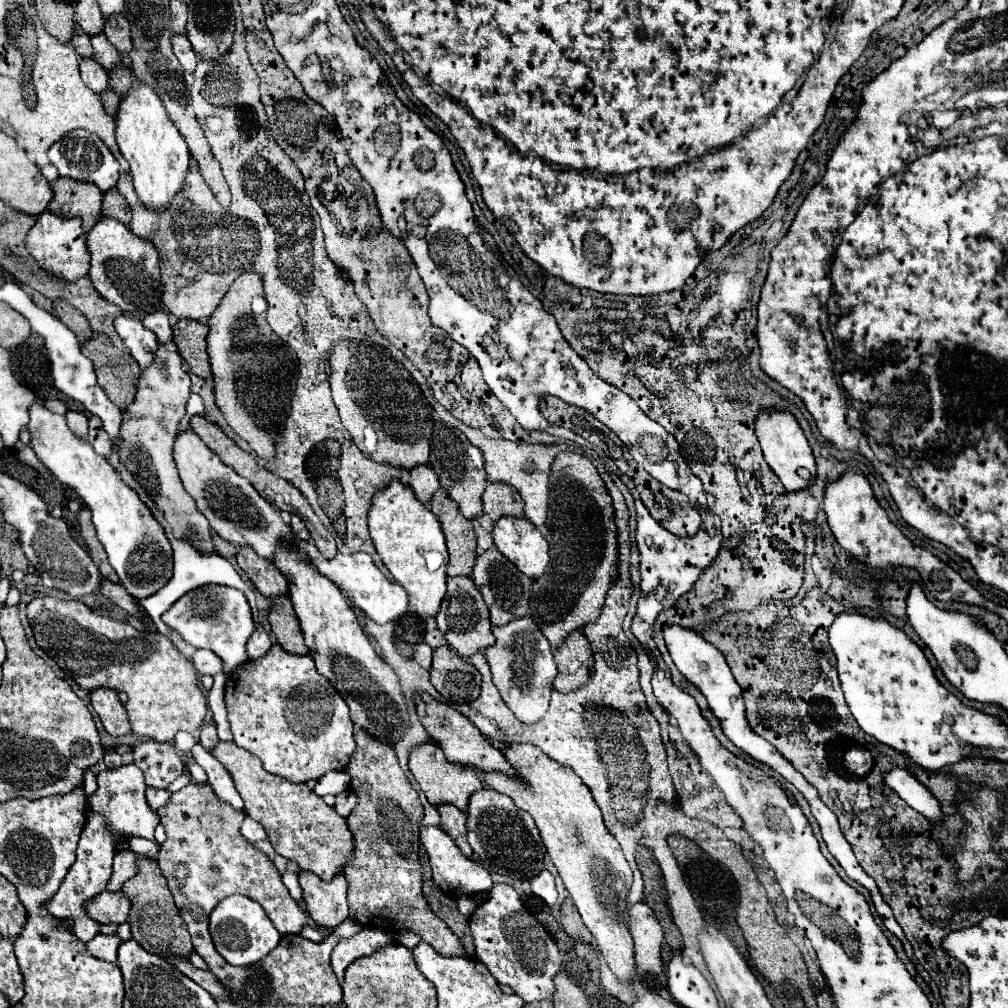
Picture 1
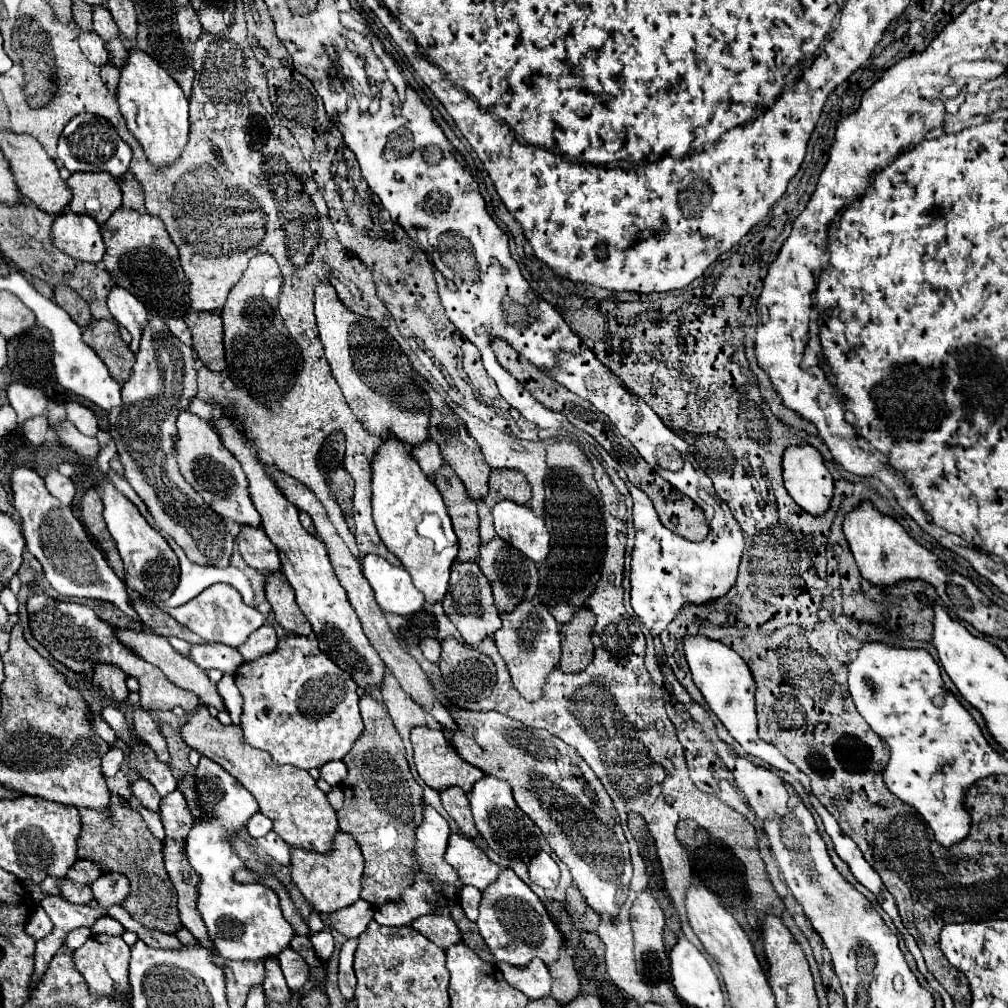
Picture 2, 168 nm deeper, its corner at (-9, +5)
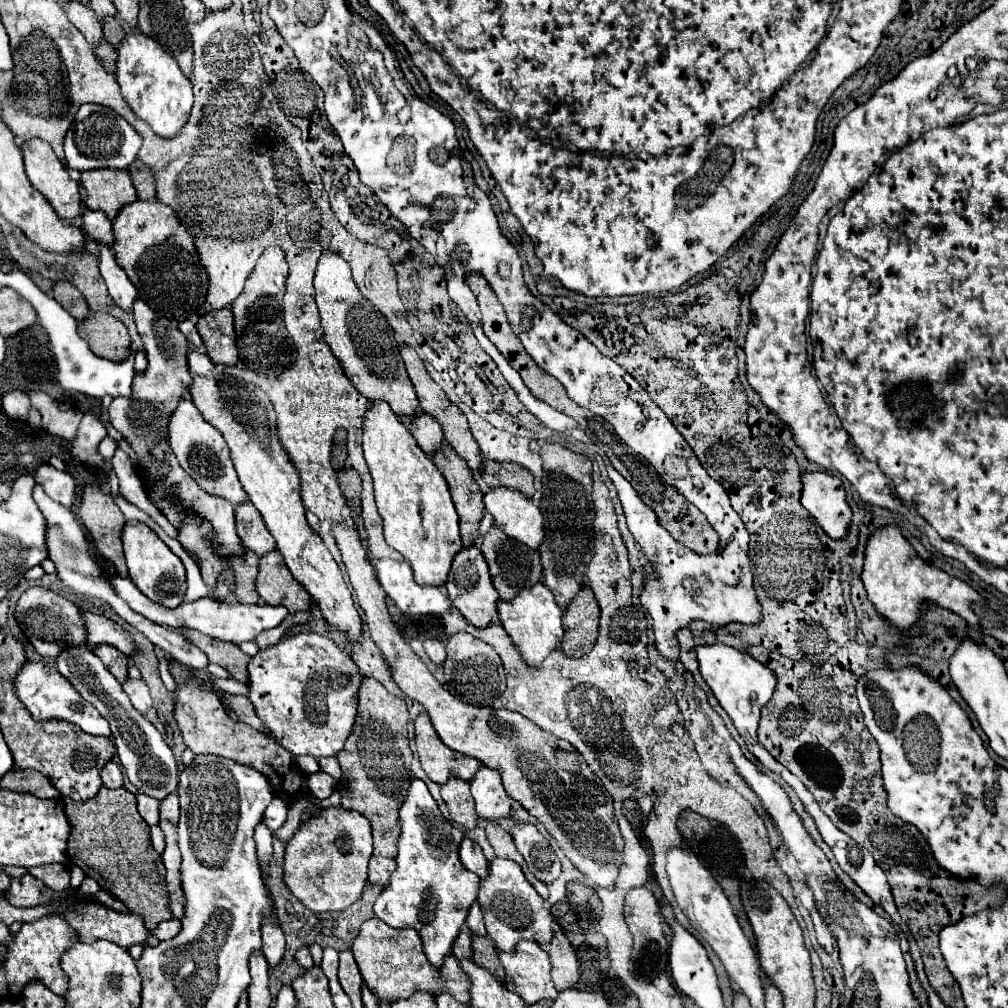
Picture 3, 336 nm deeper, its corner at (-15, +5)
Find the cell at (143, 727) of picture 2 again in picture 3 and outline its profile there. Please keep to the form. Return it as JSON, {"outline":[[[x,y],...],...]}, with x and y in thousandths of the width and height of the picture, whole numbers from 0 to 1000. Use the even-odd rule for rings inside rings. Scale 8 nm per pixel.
{"outline":[[[128,673],[128,675],[122,679],[122,685],[126,687],[126,690],[128,690],[130,698],[134,700],[134,704],[136,704],[138,708],[146,710],[146,706],[148,706],[150,700],[152,700],[152,692],[150,692],[150,688],[148,688],[146,679],[144,679],[142,675],[130,675],[130,673]]]}

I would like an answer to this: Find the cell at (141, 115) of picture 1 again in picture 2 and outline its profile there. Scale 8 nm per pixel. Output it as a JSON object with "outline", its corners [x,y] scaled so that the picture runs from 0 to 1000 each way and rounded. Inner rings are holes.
{"outline":[[[132,48],[128,52],[128,58],[120,67],[116,99],[128,131],[140,141],[148,161],[156,167],[174,161],[186,143],[188,99],[180,85],[142,50]]]}

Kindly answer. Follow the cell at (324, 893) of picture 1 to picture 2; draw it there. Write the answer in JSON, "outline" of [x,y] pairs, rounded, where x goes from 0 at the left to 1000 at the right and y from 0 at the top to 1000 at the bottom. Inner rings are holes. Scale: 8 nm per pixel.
{"outline":[[[334,823],[330,831],[330,843],[326,847],[314,847],[311,843],[289,843],[289,871],[299,883],[301,891],[314,903],[330,907],[338,901],[356,893],[358,869],[360,869],[360,847],[348,827]]]}

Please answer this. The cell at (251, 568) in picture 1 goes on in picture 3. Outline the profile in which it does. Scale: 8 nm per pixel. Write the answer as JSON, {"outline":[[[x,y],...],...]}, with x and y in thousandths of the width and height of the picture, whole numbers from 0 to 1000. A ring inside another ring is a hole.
{"outline":[[[249,498],[233,502],[233,518],[235,530],[245,546],[253,548],[255,552],[273,546],[273,536],[269,534],[259,510],[253,506],[253,502],[249,502]]]}

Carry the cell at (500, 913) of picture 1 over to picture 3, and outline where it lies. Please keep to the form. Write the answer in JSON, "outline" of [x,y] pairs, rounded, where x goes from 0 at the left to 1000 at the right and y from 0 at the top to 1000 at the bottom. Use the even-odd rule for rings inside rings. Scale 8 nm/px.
{"outline":[[[491,851],[485,859],[485,871],[477,873],[475,891],[479,911],[481,911],[481,923],[483,929],[491,935],[493,942],[509,946],[513,937],[517,933],[533,935],[535,938],[543,938],[549,933],[549,909],[545,907],[541,893],[533,887],[533,883],[523,875],[523,871],[517,865],[517,859],[509,853]]]}

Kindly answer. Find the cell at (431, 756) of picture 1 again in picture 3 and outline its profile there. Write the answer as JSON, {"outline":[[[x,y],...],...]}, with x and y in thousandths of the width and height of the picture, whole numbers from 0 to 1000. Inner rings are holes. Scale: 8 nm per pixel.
{"outline":[[[418,708],[412,714],[412,734],[420,764],[434,778],[441,778],[449,770],[457,774],[467,774],[477,762],[471,752],[455,748],[441,740],[424,708]]]}

